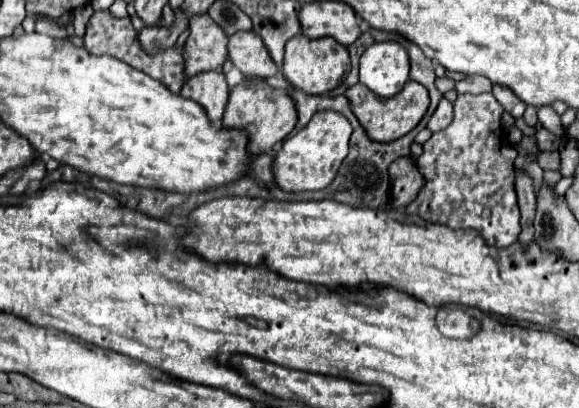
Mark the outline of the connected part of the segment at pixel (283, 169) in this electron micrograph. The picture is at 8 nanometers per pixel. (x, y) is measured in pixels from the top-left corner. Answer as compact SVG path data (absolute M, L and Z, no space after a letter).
M338 111L316 113L310 119L310 123L296 135L288 137L282 149L276 153L274 159L276 183L286 191L318 191L328 187L338 173L340 163L348 155L350 135L352 135L352 125L342 113Z

